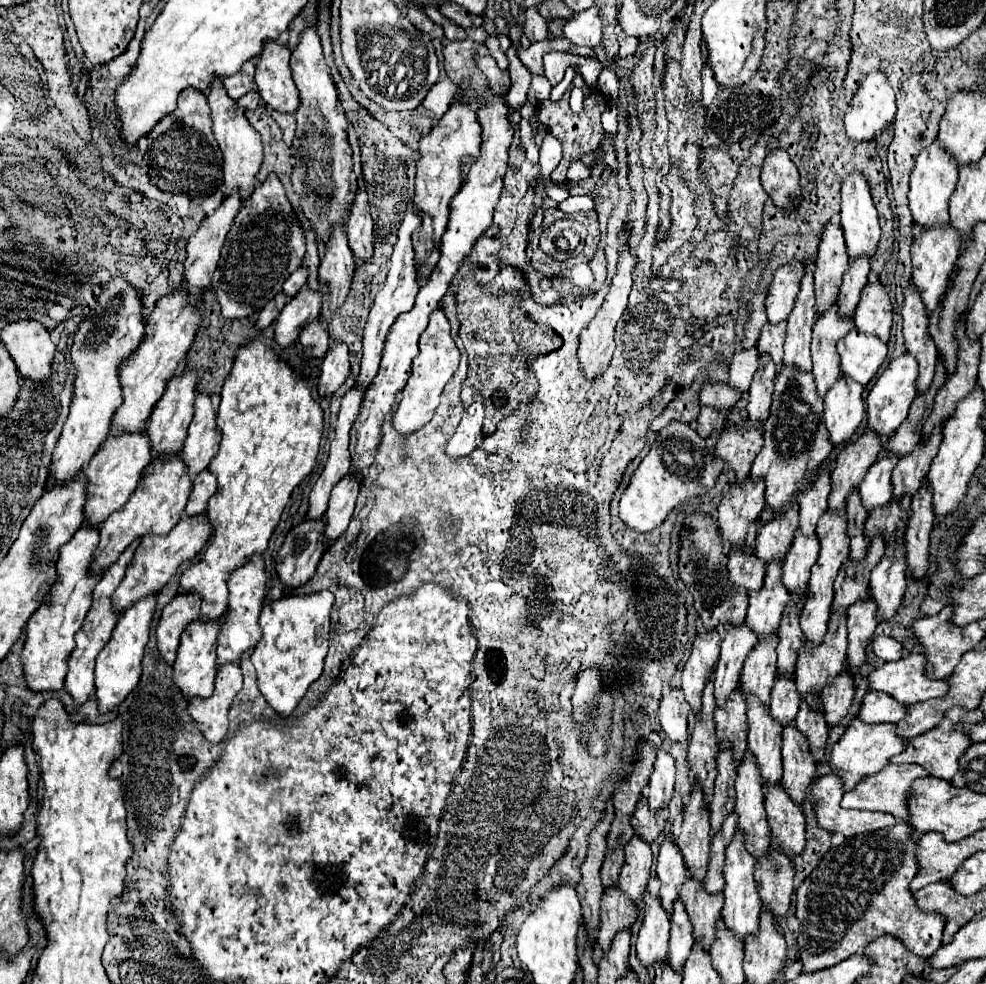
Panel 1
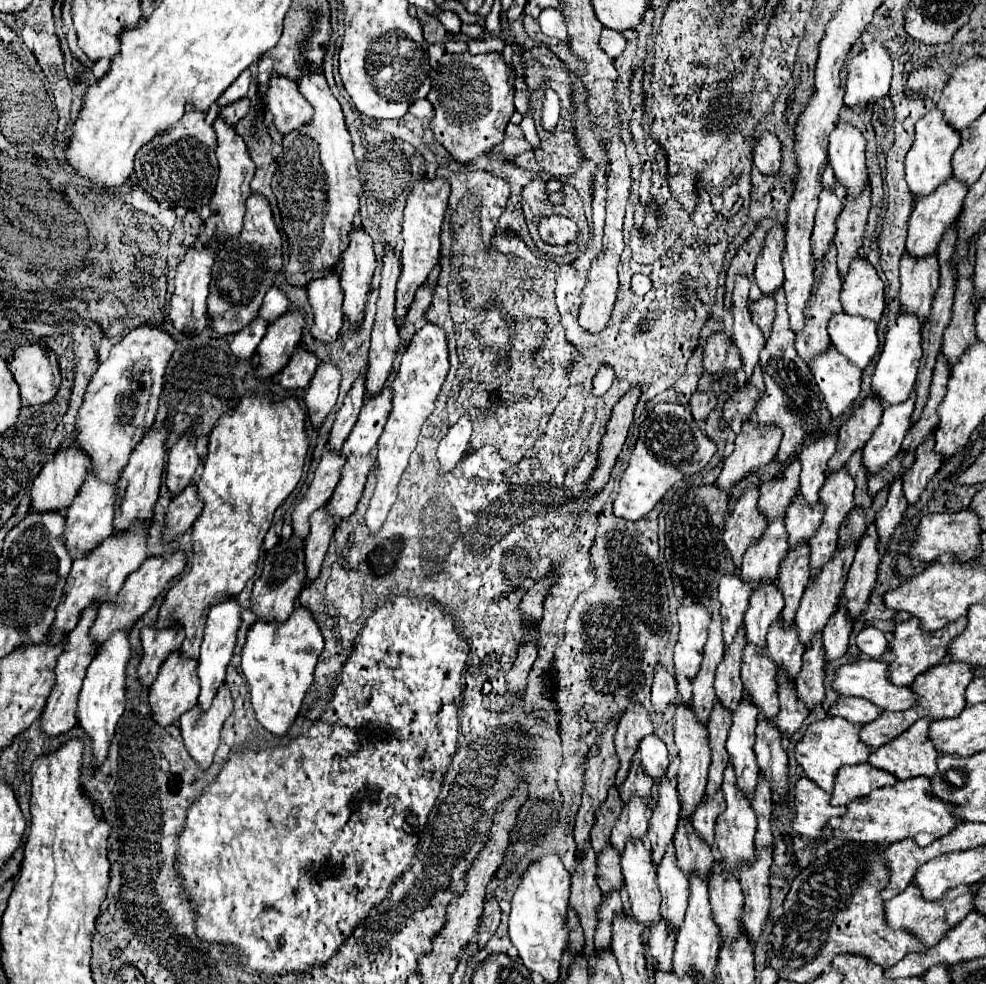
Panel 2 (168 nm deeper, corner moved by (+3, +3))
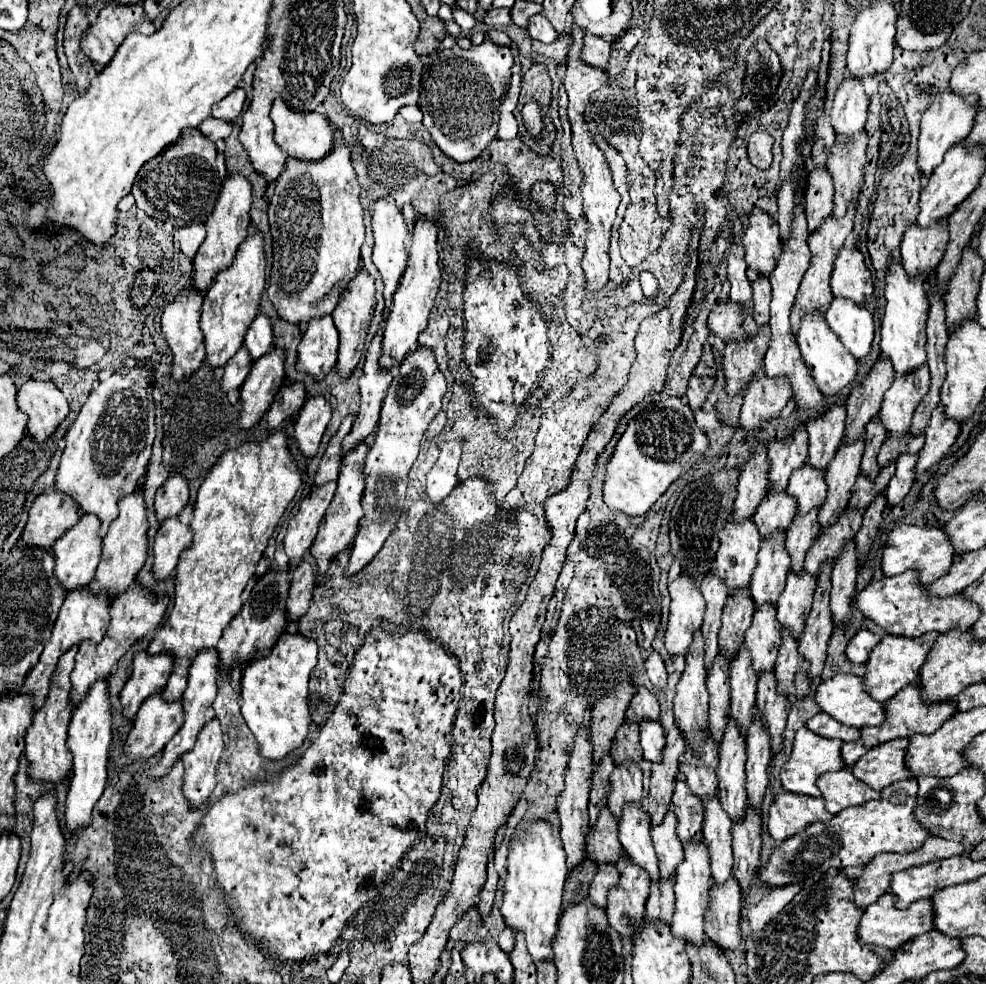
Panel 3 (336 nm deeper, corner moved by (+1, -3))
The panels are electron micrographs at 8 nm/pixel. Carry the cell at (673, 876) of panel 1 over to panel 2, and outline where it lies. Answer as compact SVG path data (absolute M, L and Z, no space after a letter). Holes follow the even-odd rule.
M665 772L659 782L659 798L657 798L657 804L651 808L649 830L647 830L655 864L663 858L665 846L673 842L673 834L679 822L679 810L681 806L677 796L677 782L671 780Z

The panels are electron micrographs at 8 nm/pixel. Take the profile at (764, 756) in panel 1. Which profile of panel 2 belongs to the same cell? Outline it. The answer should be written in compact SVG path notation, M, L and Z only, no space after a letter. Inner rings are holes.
M747 644L743 648L741 680L745 690L749 690L757 708L767 716L775 718L779 712L777 684L775 684L775 662L769 658L767 650L757 650L757 646Z

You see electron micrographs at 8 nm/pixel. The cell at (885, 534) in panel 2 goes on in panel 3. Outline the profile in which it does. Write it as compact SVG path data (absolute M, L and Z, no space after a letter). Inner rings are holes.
M917 454L899 456L899 460L895 464L897 464L897 472L895 472L895 476L891 478L891 482L889 482L887 490L885 490L887 510L891 510L895 504L899 504L905 498L905 494L909 492L913 480L915 480L913 468L917 464Z

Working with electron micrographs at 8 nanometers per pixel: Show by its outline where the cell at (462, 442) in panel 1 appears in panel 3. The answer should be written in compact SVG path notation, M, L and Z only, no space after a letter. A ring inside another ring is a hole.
M453 440L441 446L439 460L427 474L427 494L433 502L441 502L449 492L455 488L457 480L457 468L461 460L461 440Z

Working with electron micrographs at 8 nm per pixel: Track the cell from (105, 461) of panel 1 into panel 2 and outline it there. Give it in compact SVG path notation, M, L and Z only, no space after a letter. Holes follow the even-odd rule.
M87 474L85 484L81 486L81 494L73 500L69 510L65 510L65 532L63 532L63 544L73 560L85 558L95 546L99 546L105 538L113 534L113 498L117 494L117 486L109 486L103 482L97 482L93 474Z

